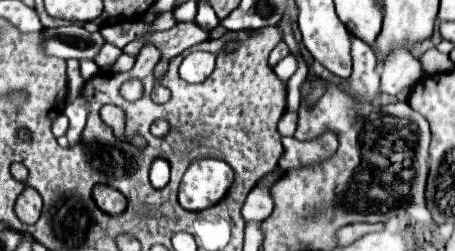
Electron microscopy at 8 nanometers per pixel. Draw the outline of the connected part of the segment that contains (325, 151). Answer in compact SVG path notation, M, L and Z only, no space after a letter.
M327 132L317 140L309 140L309 142L299 142L297 138L283 138L283 154L279 158L279 168L281 170L291 170L297 166L305 166L305 164L315 164L323 158L329 158L335 154L339 142L337 136Z

